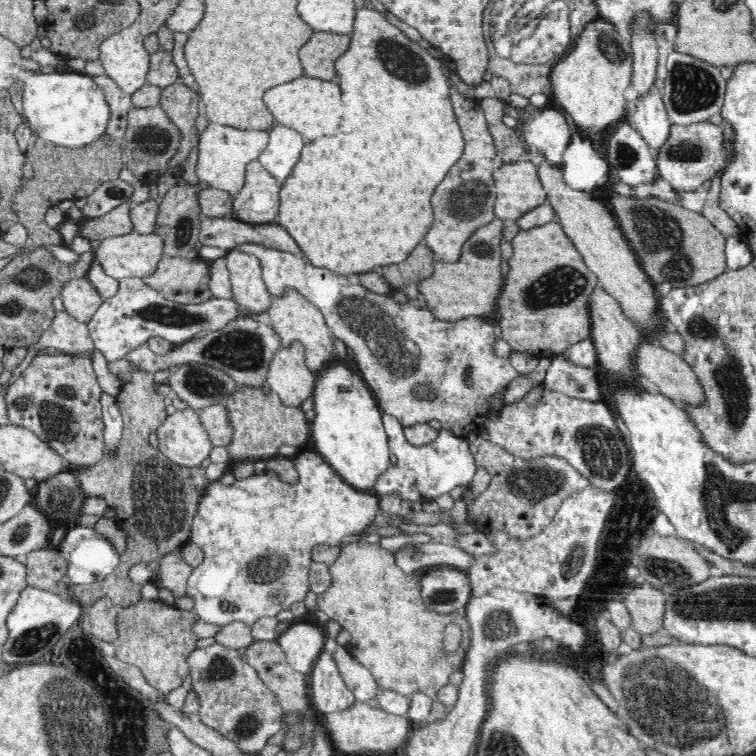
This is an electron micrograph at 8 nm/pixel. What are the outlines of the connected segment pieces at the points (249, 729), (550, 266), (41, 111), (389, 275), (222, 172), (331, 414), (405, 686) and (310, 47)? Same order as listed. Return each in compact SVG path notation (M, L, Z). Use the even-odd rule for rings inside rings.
M212 644L206 648L196 648L189 652L186 657L189 666L189 678L187 686L192 684L192 691L198 694L200 704L200 720L232 740L234 744L246 753L258 754L267 744L267 739L278 733L282 725L284 709L278 702L276 695L270 690L266 683L258 676L255 668L252 668L238 650L232 650L226 646Z
M556 221L544 223L544 226L524 229L516 234L512 244L512 256L508 260L508 274L503 278L503 287L498 297L498 314L503 338L514 351L528 352L540 359L561 354L575 342L591 338L588 297L598 283L597 276L586 266L583 256L566 237L564 229Z
M30 72L22 86L22 112L30 126L58 146L82 146L102 136L109 122L109 104L93 77L76 72Z
M418 244L401 263L392 263L378 268L392 288L415 283L416 285L432 272L434 253L425 244Z
M210 122L198 140L198 179L212 188L225 190L234 196L240 190L240 186L244 185L246 166L252 160L258 161L259 152L265 146L268 146L268 133L262 130L238 130L236 127Z
M336 358L332 360L318 376L314 379L314 420L310 426L310 438L314 440L315 452L318 453L325 461L338 473L344 482L366 491L366 493L375 494L373 484L377 478L385 473L387 466L391 462L391 456L387 441L387 434L382 422L383 412L379 409L378 402L362 376L358 374L356 368L348 366L344 360Z
M368 541L350 542L340 547L340 556L336 562L329 565L329 570L332 586L329 586L326 592L317 594L319 609L350 633L352 639L345 648L372 673L380 689L390 689L404 696L421 691L434 697L437 690L448 683L448 676L461 670L461 662L471 642L466 610L461 608L441 614L428 609L422 603L417 578L400 569L392 551ZM448 624L458 624L462 628L462 640L455 652L444 650L444 630Z
M314 31L299 48L299 59L306 75L336 81L332 62L347 49L348 35Z

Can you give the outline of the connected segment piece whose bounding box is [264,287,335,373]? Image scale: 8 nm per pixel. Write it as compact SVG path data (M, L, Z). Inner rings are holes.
M286 287L279 297L271 295L269 306L264 314L266 321L270 323L274 332L281 338L284 345L298 344L305 356L306 364L312 373L315 373L324 361L327 361L333 352L333 336L323 312L310 302L300 291L294 287Z

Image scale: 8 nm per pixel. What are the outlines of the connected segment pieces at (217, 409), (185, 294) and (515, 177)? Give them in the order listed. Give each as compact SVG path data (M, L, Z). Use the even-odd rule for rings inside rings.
M212 404L196 411L201 425L208 433L212 446L225 447L230 442L232 434L226 409L220 404Z
M162 257L155 271L141 279L162 297L182 304L199 303L212 296L208 289L209 262Z
M526 156L518 162L502 166L492 171L494 182L491 208L500 220L516 222L525 212L546 204L545 190L537 178L535 160Z

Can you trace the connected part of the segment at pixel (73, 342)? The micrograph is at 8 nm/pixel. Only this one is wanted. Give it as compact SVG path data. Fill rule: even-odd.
M56 310L49 327L36 337L39 337L42 351L54 348L65 353L84 354L93 348L89 326L62 310Z

